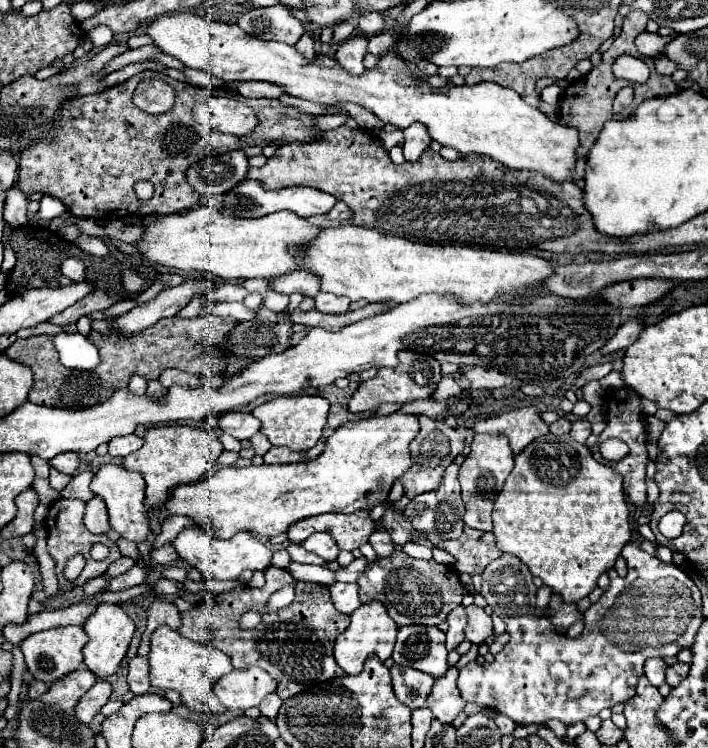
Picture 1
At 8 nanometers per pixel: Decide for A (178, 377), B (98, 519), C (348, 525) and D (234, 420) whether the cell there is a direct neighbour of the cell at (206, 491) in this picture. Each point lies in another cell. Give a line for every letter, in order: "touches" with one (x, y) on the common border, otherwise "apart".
A: apart
B: apart
C: touches (327, 512)
D: apart

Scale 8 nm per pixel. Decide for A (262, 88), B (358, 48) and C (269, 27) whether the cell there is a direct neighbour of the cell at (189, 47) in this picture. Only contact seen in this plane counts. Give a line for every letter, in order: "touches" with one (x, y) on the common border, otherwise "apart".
A: touches (263, 81)
B: touches (346, 69)
C: touches (263, 39)

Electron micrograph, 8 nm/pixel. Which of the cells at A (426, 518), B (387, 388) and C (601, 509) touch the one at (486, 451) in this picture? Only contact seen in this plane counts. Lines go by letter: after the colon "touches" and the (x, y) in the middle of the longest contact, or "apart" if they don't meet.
A: touches (461, 496)
B: apart
C: touches (499, 493)

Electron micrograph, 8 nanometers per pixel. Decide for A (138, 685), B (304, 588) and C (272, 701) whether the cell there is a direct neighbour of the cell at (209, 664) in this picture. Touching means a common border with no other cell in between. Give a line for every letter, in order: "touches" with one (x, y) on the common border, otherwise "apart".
A: touches (149, 670)
B: touches (209, 645)
C: apart

